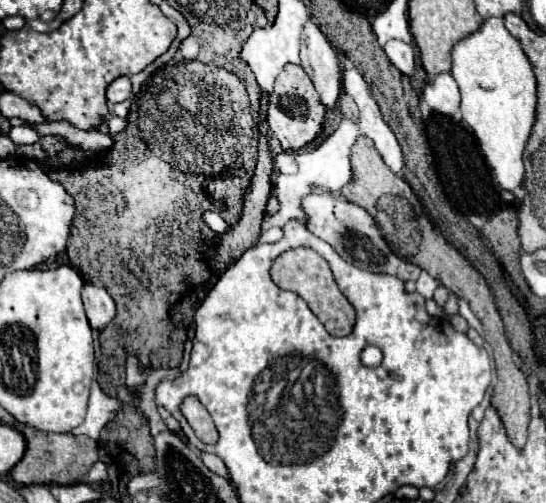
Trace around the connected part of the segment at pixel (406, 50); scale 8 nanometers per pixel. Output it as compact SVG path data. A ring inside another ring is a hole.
M391 40L391 44L387 44L385 54L389 58L389 62L405 76L413 76L415 70L415 54L413 48L409 44L403 44L401 40Z

